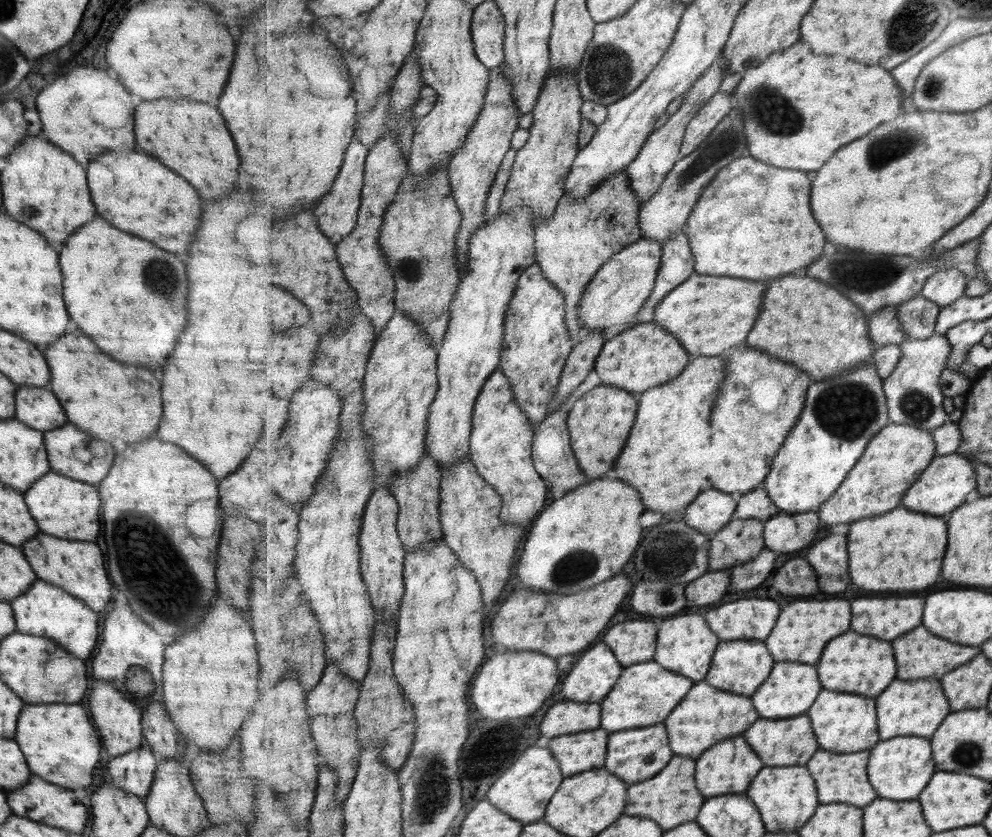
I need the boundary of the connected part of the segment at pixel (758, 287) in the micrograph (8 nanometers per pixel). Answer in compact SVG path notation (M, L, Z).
M693 274L656 306L651 318L665 326L673 336L681 338L681 344L691 354L719 356L725 350L747 342L747 336L759 318L765 290L763 284L753 280Z

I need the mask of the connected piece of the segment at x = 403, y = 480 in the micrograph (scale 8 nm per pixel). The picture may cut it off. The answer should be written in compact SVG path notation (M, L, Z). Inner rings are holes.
M426 452L415 471L399 473L395 478L396 484L391 486L391 491L400 503L398 533L404 542L405 550L413 552L421 544L436 538L444 538L440 521L441 481L444 479L444 474L436 458Z

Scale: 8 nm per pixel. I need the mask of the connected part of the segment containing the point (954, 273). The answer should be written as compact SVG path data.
M941 269L928 278L921 296L928 298L942 309L964 296L969 281L970 278L959 269Z

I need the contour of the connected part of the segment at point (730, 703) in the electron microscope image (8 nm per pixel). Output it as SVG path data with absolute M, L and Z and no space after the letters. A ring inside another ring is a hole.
M705 680L689 692L689 698L685 698L685 702L673 710L665 724L669 726L669 738L673 738L673 750L677 750L681 756L699 758L718 742L741 736L755 720L760 719L757 712L751 698L731 694L731 691L711 686Z

